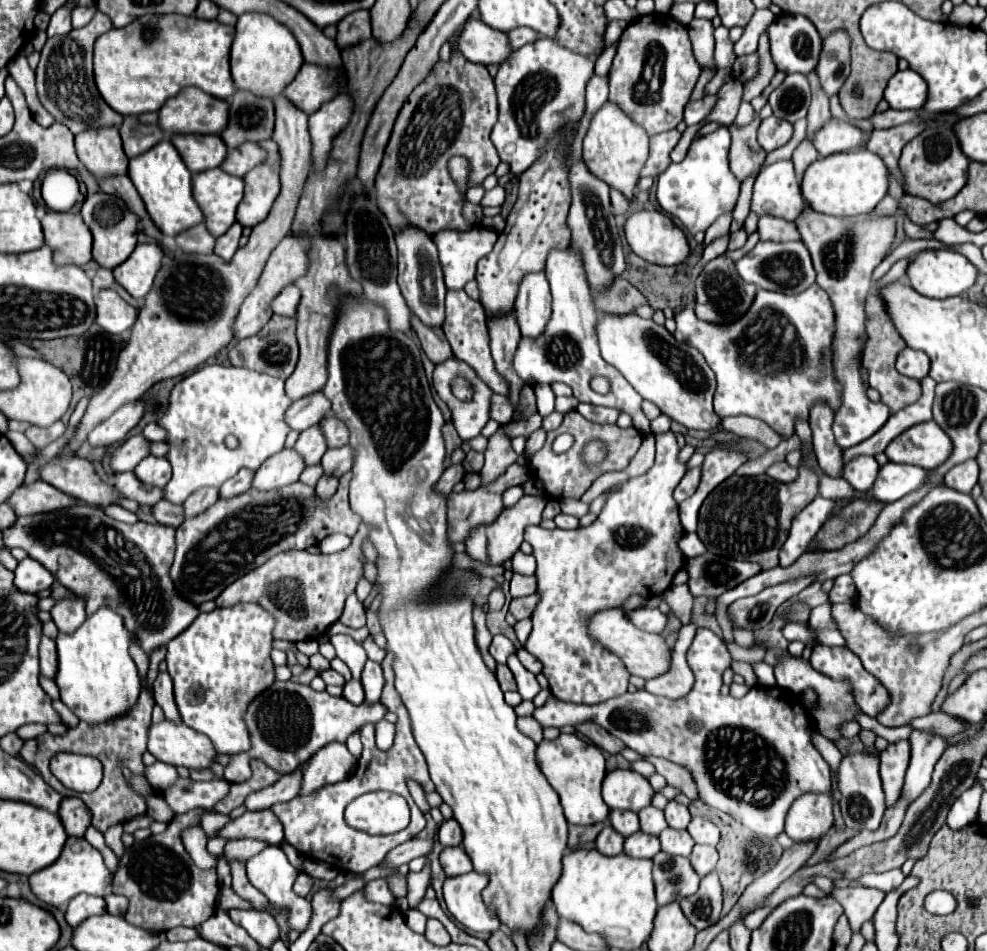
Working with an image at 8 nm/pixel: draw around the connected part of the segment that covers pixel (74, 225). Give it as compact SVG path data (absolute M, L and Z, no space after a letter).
M46 212L42 230L46 244L52 248L54 264L84 266L92 260L92 234L80 214Z

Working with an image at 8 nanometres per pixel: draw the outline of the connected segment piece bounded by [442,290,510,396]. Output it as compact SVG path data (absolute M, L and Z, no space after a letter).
M448 292L446 294L446 320L442 324L442 330L452 346L452 352L456 358L468 362L476 374L496 392L496 394L510 394L508 380L504 380L502 374L494 368L494 360L490 354L490 340L488 340L488 328L486 328L486 312L480 302L466 296L466 292Z

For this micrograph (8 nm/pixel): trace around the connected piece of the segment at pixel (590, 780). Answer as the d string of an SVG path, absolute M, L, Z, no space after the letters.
M560 734L554 742L542 740L536 752L538 752L538 764L544 776L548 778L550 786L558 792L562 800L562 808L564 808L564 816L568 824L592 826L592 824L602 824L608 820L610 810L606 808L600 794L600 786L606 776L604 756L600 748L580 740L574 734Z

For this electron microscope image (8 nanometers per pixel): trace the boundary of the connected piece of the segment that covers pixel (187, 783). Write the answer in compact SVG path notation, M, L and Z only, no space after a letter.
M179 777L173 786L162 792L162 796L174 814L184 814L194 808L214 808L218 800L224 800L230 790L226 780L196 782L192 778Z

